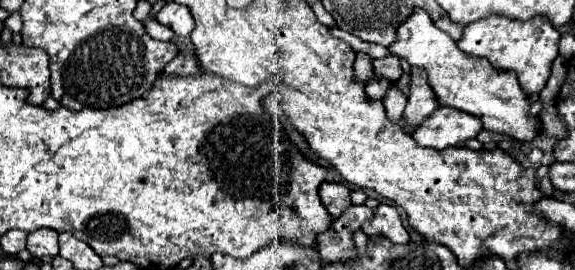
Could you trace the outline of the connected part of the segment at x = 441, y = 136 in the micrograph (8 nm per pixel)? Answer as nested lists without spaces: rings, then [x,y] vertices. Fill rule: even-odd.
[[[439,108],[431,118],[427,118],[415,132],[413,138],[419,146],[445,150],[457,146],[481,132],[483,124],[477,116],[455,108]]]

